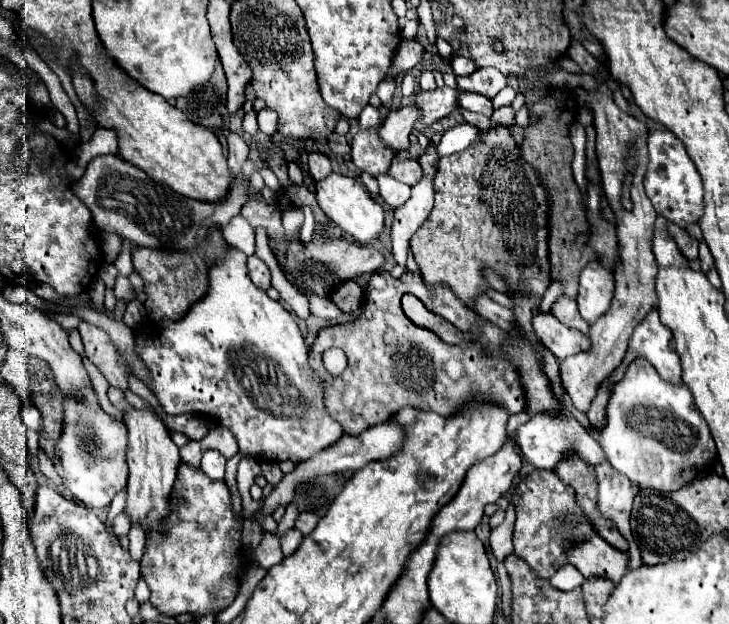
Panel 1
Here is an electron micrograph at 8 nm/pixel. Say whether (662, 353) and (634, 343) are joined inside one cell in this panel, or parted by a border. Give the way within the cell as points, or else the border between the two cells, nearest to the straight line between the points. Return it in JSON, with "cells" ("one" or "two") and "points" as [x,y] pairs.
{"cells":"one","points":[[636,345]]}

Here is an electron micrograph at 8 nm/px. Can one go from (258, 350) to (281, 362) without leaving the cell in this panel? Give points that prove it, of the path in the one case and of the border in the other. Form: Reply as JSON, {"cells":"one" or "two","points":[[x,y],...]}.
{"cells":"one","points":[[272,352]]}

